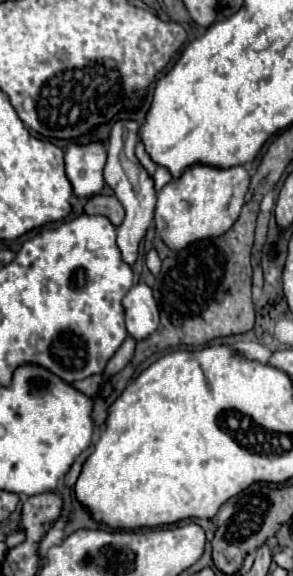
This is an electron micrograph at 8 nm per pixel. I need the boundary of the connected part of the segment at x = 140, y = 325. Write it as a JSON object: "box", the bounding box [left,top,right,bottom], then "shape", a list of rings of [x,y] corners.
{"box":[123,282,159,340],"shape":[[[145,282],[135,284],[123,298],[127,332],[135,340],[143,340],[159,326],[159,310],[151,288]]]}

